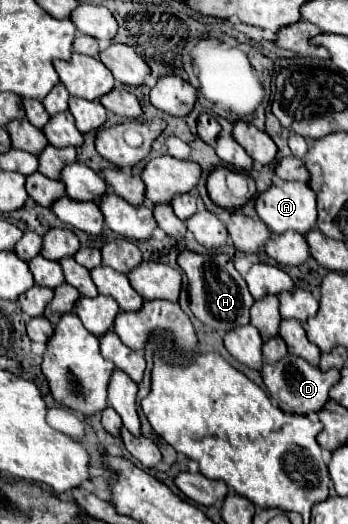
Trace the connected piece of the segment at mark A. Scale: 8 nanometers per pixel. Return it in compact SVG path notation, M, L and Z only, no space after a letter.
M307 184L271 186L257 196L255 210L273 234L295 230L305 236L317 226L317 198Z

